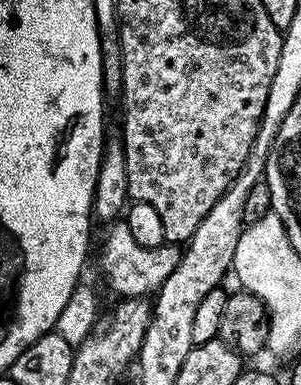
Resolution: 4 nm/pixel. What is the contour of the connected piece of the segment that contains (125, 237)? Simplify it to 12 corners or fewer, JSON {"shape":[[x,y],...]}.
{"shape":[[126,220],[106,226],[99,265],[120,298],[173,275],[178,244],[141,247]]}

